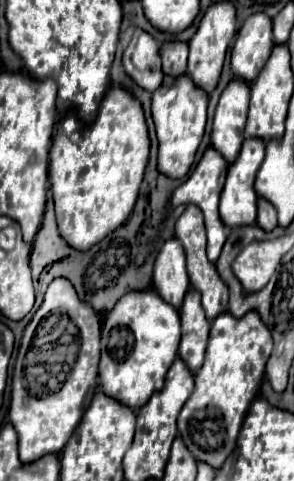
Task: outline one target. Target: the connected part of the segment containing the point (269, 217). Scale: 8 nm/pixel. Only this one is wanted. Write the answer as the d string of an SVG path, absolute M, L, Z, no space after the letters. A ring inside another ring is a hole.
M258 199L258 221L256 223L260 227L264 227L264 231L272 231L278 225L276 223L276 209L266 199Z

